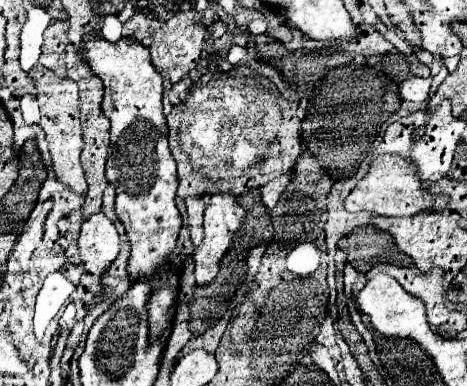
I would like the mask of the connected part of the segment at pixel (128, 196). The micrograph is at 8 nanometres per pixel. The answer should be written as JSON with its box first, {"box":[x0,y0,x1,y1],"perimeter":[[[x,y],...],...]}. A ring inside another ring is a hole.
{"box":[78,33,180,341],"perimeter":[[[88,33],[82,39],[82,45],[78,49],[82,61],[86,61],[96,77],[104,83],[104,103],[102,111],[110,119],[110,151],[106,161],[106,179],[116,187],[116,215],[122,221],[128,239],[130,239],[130,259],[128,259],[128,271],[132,279],[144,279],[152,283],[154,293],[148,301],[148,321],[150,321],[150,335],[156,341],[164,335],[164,331],[170,327],[172,321],[172,305],[176,303],[176,283],[172,283],[172,277],[166,271],[166,257],[176,247],[176,239],[180,233],[180,211],[174,203],[176,189],[178,189],[178,177],[176,177],[176,161],[168,149],[168,127],[166,119],[162,115],[162,75],[154,69],[150,63],[150,53],[144,45],[140,45],[136,39],[122,37],[116,43],[110,43],[104,39],[102,33]]]}

